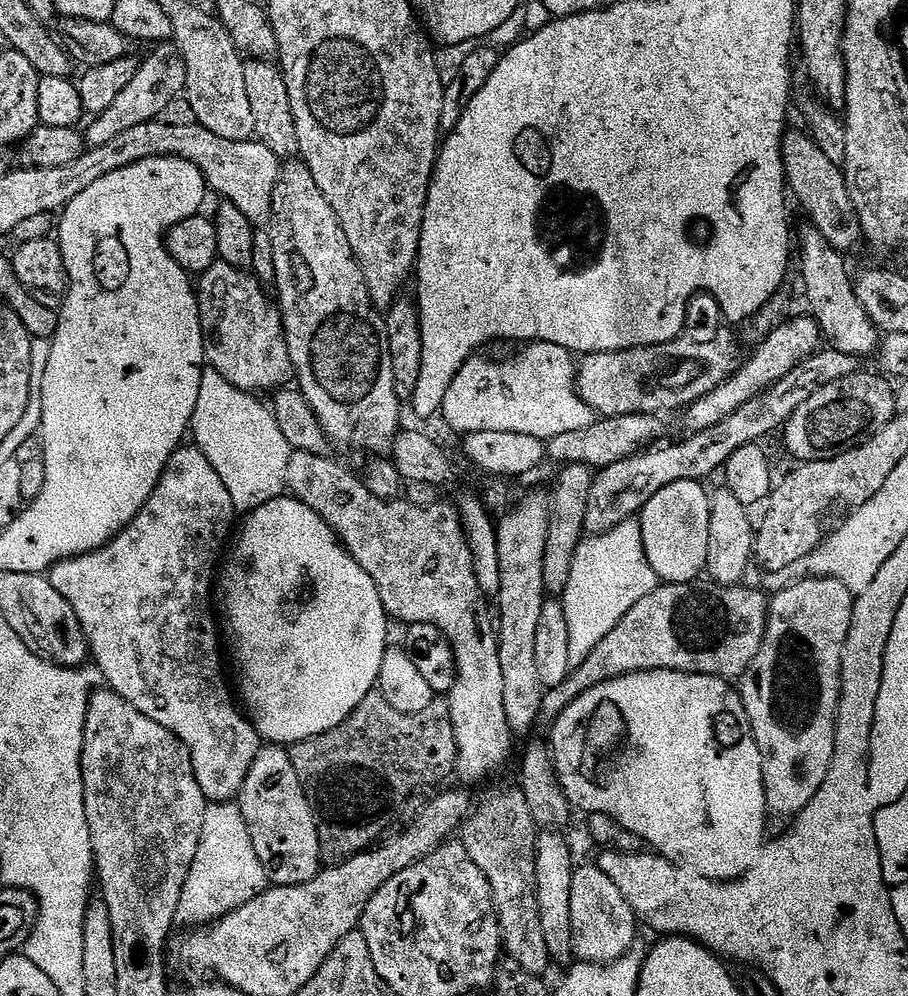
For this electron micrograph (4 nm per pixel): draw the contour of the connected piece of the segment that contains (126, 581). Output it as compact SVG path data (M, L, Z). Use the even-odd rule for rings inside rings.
M197 452L174 454L172 461L164 470L164 476L154 490L154 494L144 504L144 509L132 519L131 524L112 543L104 545L96 552L88 552L85 556L76 556L73 560L63 560L50 573L54 590L58 590L58 594L62 594L62 598L66 598L66 602L70 602L74 614L78 614L80 625L88 638L91 657L94 659L95 667L104 676L107 687L126 702L130 702L130 706L134 706L142 714L146 714L146 718L154 718L154 722L158 722L158 726L166 726L166 730L175 734L192 753L195 775L200 772L200 692L204 690L202 684L206 680L206 670L214 670L212 662L216 660L215 635L212 632L211 616L208 616L208 608L206 608L206 596L208 596L206 566L212 566L212 542L216 544L216 542L230 538L228 523L232 520L232 514L234 515L233 508L230 491L224 488L218 471L214 470L214 466L203 454Z

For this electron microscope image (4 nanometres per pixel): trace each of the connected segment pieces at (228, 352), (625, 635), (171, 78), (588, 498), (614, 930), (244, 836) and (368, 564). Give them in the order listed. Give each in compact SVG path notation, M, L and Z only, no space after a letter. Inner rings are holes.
M217 262L211 269L199 277L199 282L205 286L205 315L207 325L211 331L211 338L207 343L207 363L211 371L217 372L222 378L240 388L244 392L253 394L271 393L280 390L293 375L294 369L288 343L284 337L284 324L281 320L280 309L274 303L273 297L264 293L264 288L254 277L243 268L235 268L223 262Z
M664 584L638 602L618 627L579 663L577 671L558 687L545 691L536 719L537 729L550 730L563 710L586 690L630 673L666 669L721 678L743 677L762 631L770 627L769 597L749 586L702 585Z
M152 56L140 69L129 79L128 84L122 90L119 98L112 106L98 118L93 119L92 125L86 131L86 140L92 148L112 146L125 136L132 128L139 124L147 124L155 121L178 97L185 91L185 73L178 70L172 72L172 64L163 60L160 56Z
M569 464L562 468L552 499L552 517L547 537L544 566L545 593L552 598L560 598L570 580L575 551L583 537L584 522L592 502L595 473L586 464Z
M590 867L575 872L570 911L573 930L571 951L577 961L611 964L631 952L637 943L638 917L626 902L622 890L618 890L618 886L614 886L614 882L606 878L601 869L594 872Z
M241 816L234 818L205 817L200 824L198 838L198 854L194 865L194 884L196 880L196 920L197 925L207 926L215 923L223 916L228 916L235 909L241 908L256 896L268 891L270 887L269 875L266 866L258 859L255 830L252 824Z
M295 451L293 454L293 472L292 472L292 484L295 485L295 489L292 494L295 499L300 500L306 506L310 506L310 510L314 510L320 517L332 527L332 531L336 533L341 544L347 548L348 552L356 552L353 559L359 562L366 574L370 574L372 581L376 583L376 589L378 594L382 598L382 606L388 612L389 617L393 621L401 620L404 626L411 626L413 624L425 624L426 626L434 626L442 635L451 642L453 649L456 653L456 661L458 665L458 676L444 676L445 679L451 679L449 688L444 688L441 691L441 695L450 697L460 690L460 687L467 688L470 684L488 684L491 680L484 680L484 676L480 676L480 680L473 680L478 672L498 672L500 673L500 696L496 696L496 700L500 700L500 708L496 708L497 715L495 721L498 721L499 726L495 728L493 732L460 732L460 724L456 724L458 728L458 738L460 738L460 752L462 752L462 758L460 758L460 776L462 778L468 778L468 780L480 780L478 774L486 774L488 770L494 770L499 768L503 771L507 767L507 763L510 760L512 754L512 740L508 736L504 736L504 728L509 729L511 727L510 712L515 706L515 697L507 690L509 683L515 684L518 680L518 657L514 657L511 654L499 654L500 637L498 635L497 625L492 625L492 620L488 617L488 604L486 601L486 593L480 589L480 583L476 577L476 556L472 552L472 547L468 545L468 535L464 533L464 522L460 519L459 511L455 507L452 508L419 508L416 504L403 504L403 499L396 498L393 500L383 500L378 498L371 489L368 488L367 483L363 479L360 480L351 472L350 469L344 468L344 464L339 459L332 458L332 472L316 472L316 468L308 468L308 472L300 472L300 468L295 468L295 464L304 464L304 452Z

